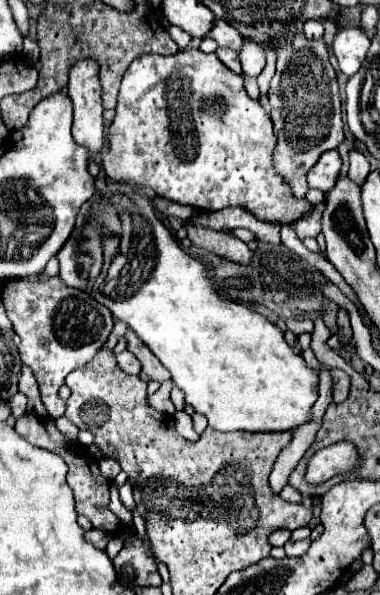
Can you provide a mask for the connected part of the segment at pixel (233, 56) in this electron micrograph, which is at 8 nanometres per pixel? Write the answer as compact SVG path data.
M219 47L219 49L215 51L215 55L217 55L217 57L221 59L221 63L223 63L223 65L227 65L231 71L241 73L241 61L239 61L237 51L227 49L227 47Z

